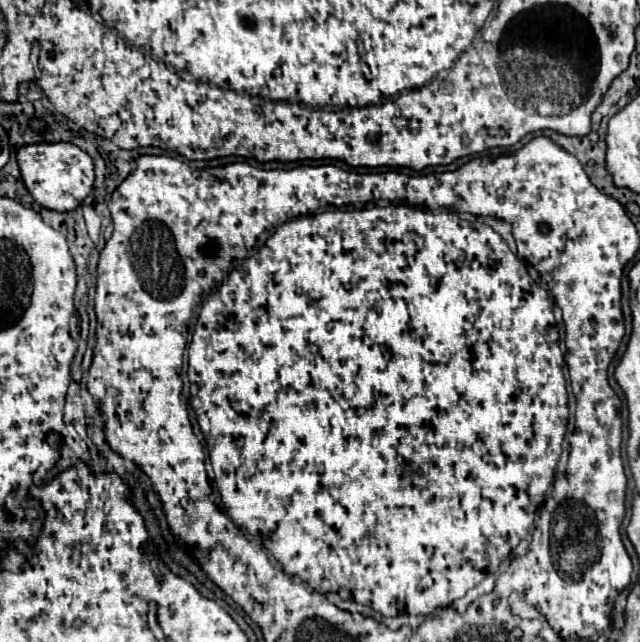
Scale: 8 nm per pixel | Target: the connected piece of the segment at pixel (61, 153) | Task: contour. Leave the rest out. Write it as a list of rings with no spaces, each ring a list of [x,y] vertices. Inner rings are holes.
[[[42,143],[26,145],[16,155],[22,181],[30,191],[32,199],[52,211],[72,211],[76,209],[92,189],[94,183],[94,165],[92,159],[72,143]]]

